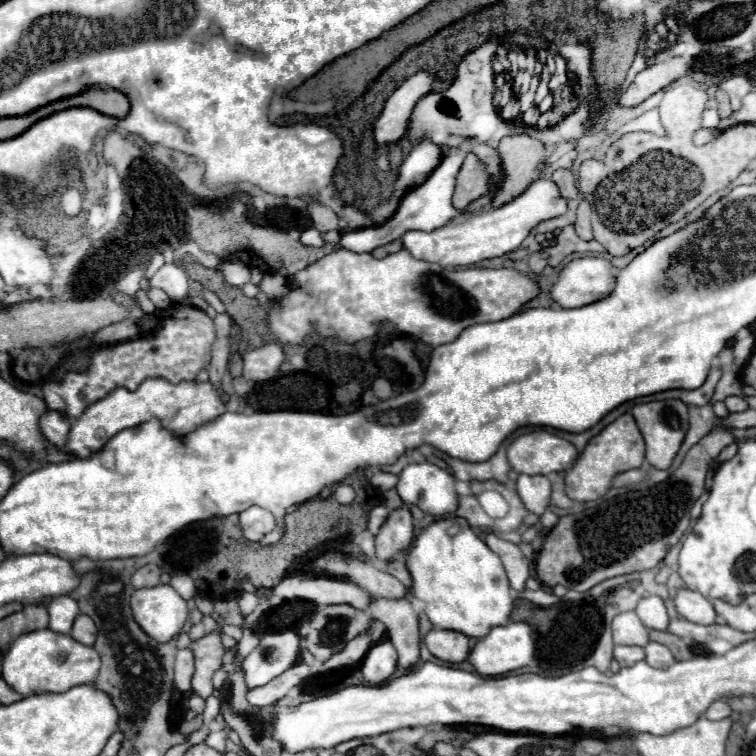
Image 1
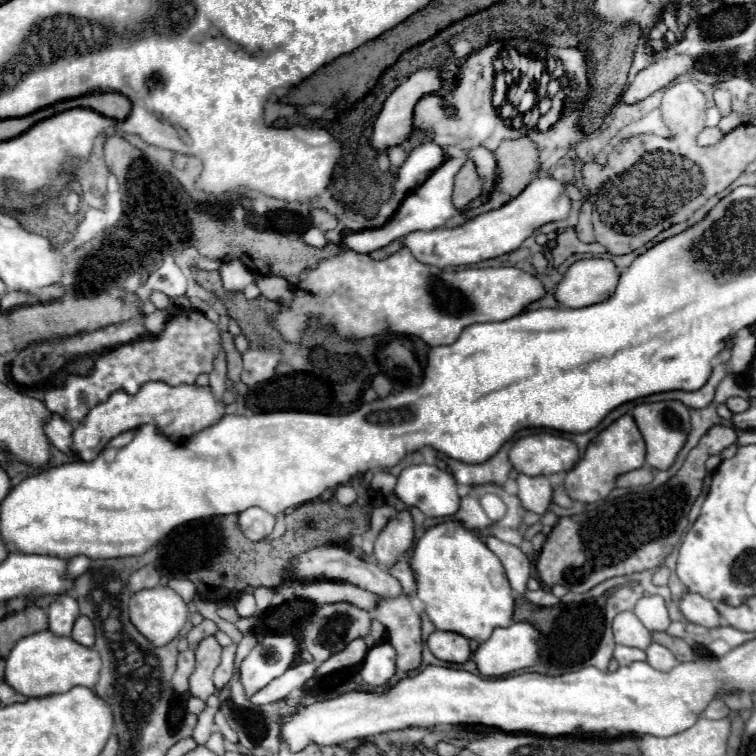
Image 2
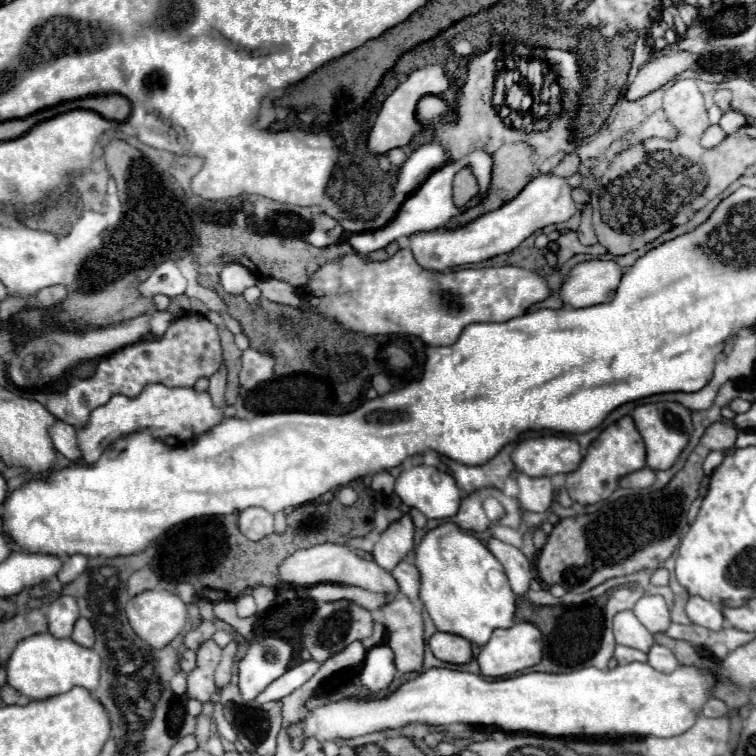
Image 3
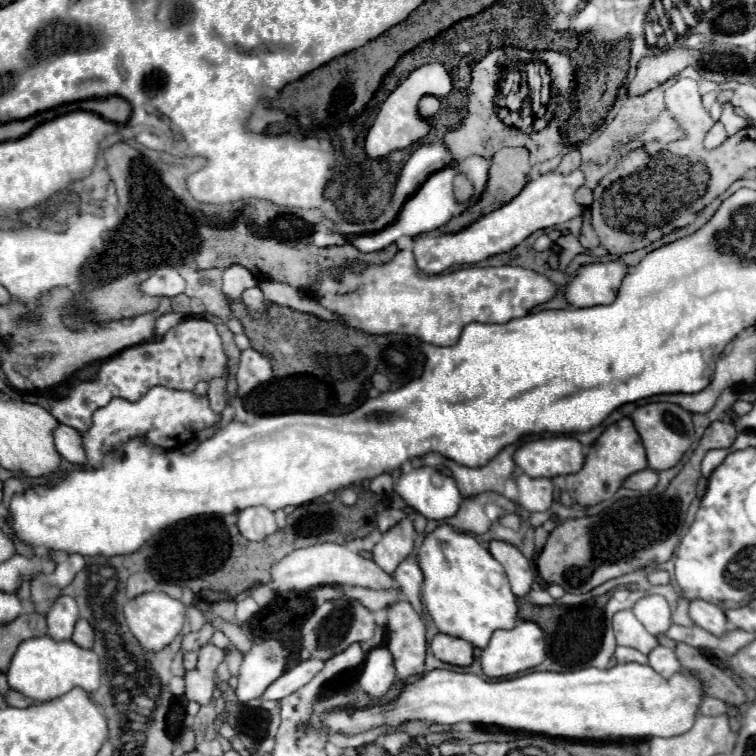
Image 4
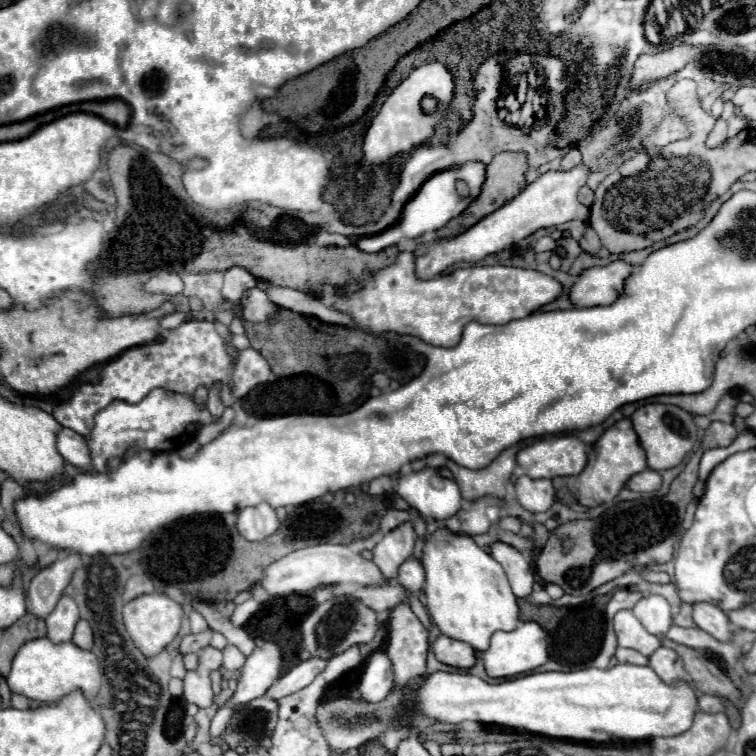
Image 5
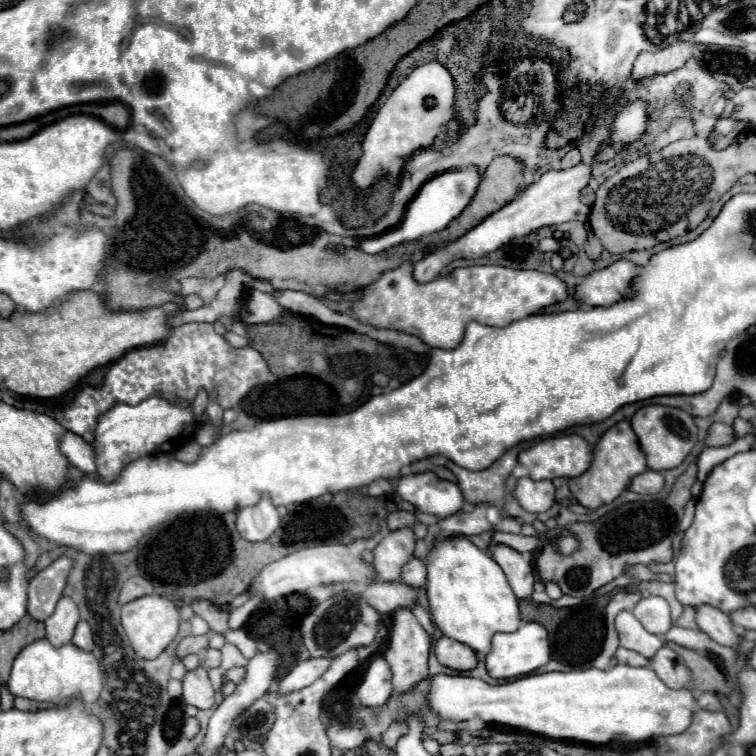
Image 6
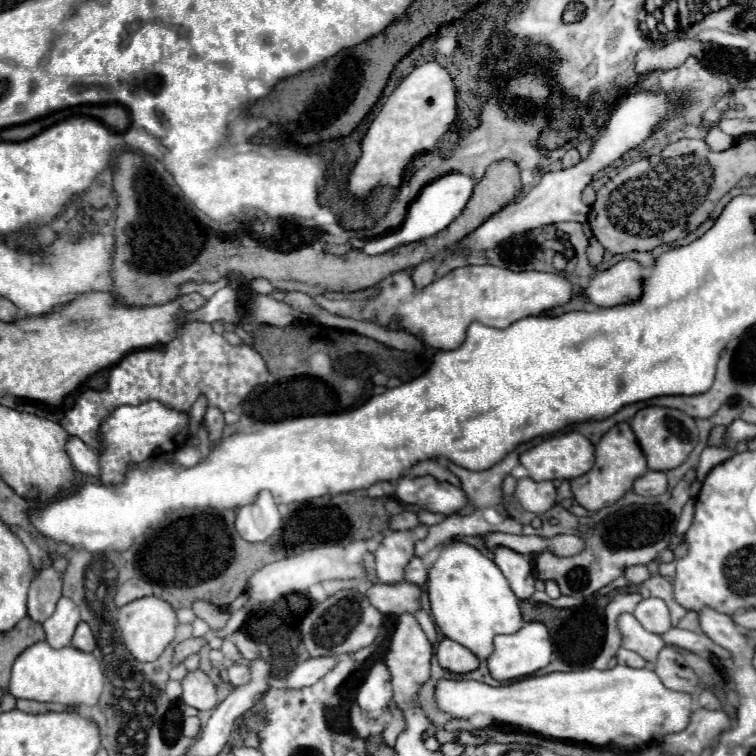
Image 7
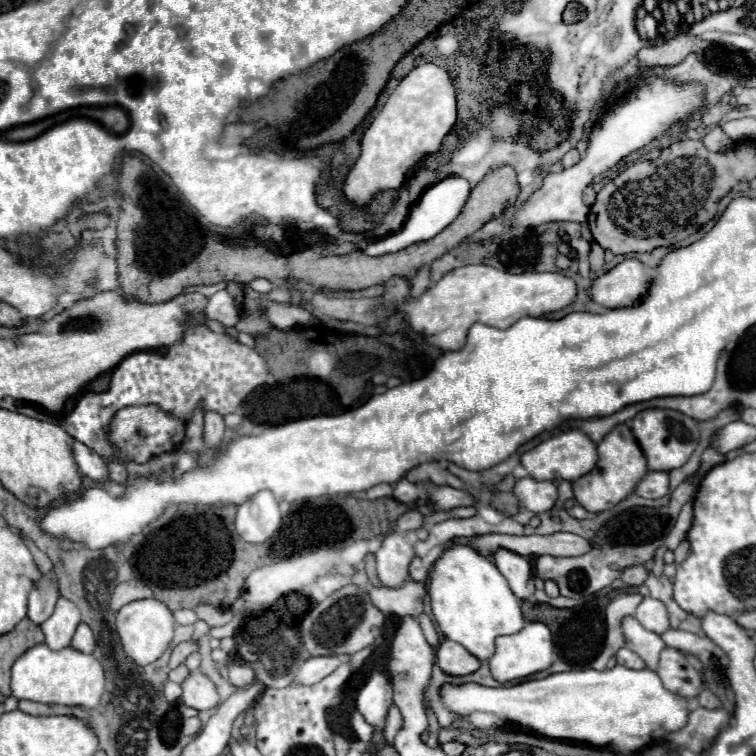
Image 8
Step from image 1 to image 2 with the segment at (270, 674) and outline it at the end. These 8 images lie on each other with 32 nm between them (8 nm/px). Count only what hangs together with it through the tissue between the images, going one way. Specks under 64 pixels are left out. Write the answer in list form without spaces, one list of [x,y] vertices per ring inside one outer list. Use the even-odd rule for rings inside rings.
[[[292,634],[264,636],[240,664],[240,678],[246,696],[264,688],[270,680],[284,674],[296,658],[298,642]]]

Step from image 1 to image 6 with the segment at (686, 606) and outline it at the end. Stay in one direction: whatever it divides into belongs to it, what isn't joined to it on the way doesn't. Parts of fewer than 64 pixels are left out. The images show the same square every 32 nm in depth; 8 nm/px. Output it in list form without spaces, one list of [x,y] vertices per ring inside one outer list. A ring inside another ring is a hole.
[[[702,604],[700,608],[694,610],[696,610],[696,624],[702,632],[706,632],[718,644],[740,648],[740,636],[734,630],[728,614],[720,612],[718,608],[712,608],[710,604]]]

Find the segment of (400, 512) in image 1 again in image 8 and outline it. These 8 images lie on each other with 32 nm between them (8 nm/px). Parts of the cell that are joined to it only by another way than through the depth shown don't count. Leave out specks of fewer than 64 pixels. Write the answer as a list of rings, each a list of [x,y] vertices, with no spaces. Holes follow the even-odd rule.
[[[398,532],[386,534],[376,552],[376,570],[380,582],[390,588],[402,586],[408,580],[408,566],[414,556],[414,546],[406,540],[406,536]]]

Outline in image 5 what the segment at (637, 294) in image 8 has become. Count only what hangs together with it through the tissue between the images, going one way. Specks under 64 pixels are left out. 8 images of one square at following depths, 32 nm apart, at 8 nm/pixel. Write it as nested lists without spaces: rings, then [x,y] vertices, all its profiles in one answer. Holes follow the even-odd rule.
[[[622,260],[610,262],[606,266],[586,268],[572,284],[568,298],[574,306],[580,308],[612,304],[620,296],[622,284],[630,276],[630,272],[632,266]]]

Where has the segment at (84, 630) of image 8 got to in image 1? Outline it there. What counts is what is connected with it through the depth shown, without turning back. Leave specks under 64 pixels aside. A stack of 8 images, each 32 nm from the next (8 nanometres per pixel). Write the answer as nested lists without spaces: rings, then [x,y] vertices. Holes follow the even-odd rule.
[[[80,614],[76,620],[74,620],[74,626],[72,626],[72,632],[70,636],[74,640],[78,640],[80,644],[86,644],[86,646],[92,646],[94,640],[96,640],[96,624],[90,616],[84,616]]]

